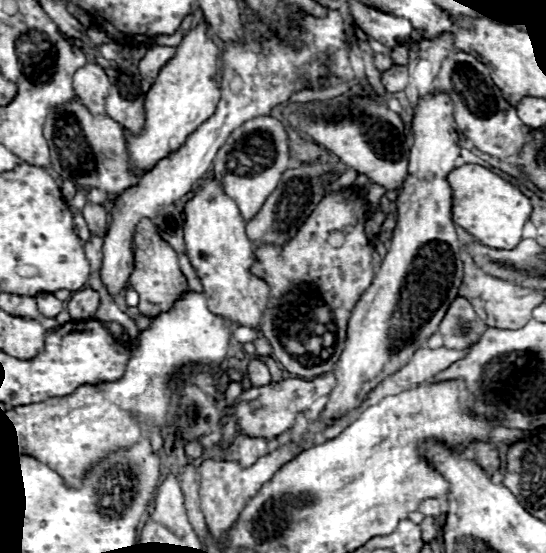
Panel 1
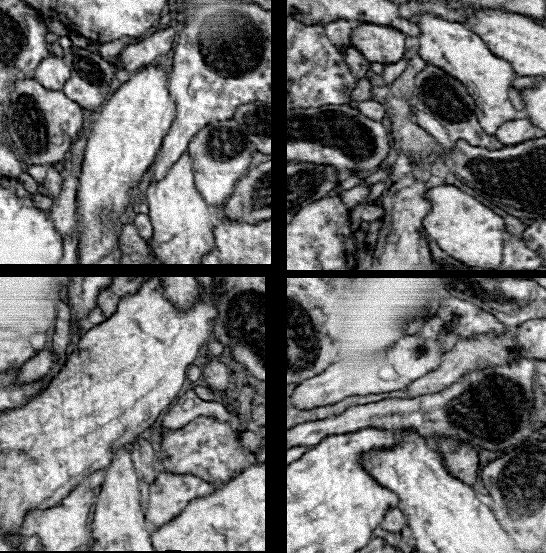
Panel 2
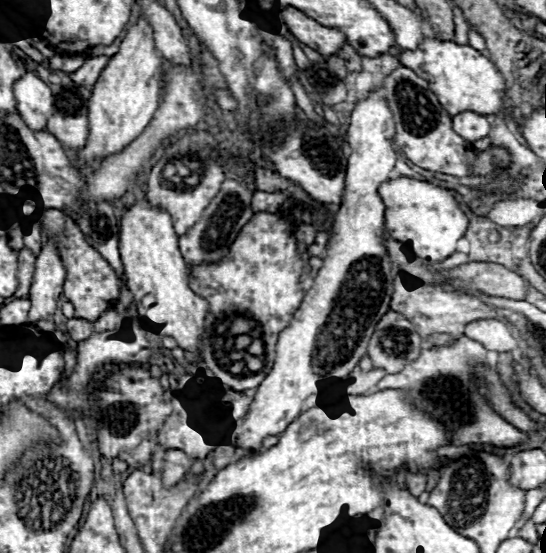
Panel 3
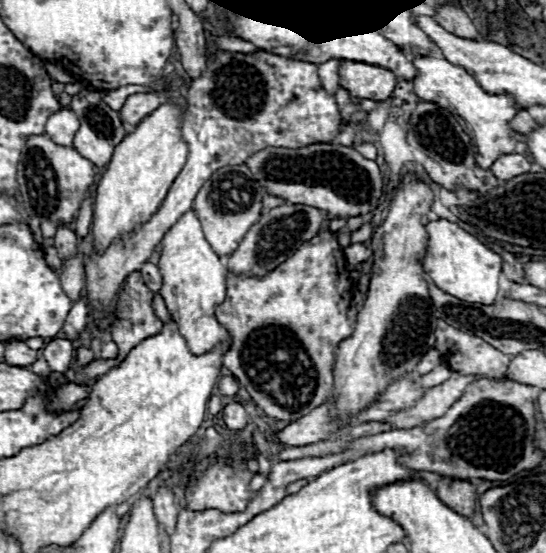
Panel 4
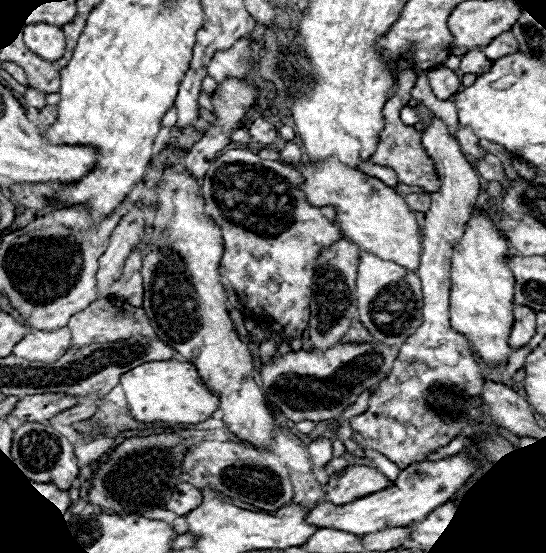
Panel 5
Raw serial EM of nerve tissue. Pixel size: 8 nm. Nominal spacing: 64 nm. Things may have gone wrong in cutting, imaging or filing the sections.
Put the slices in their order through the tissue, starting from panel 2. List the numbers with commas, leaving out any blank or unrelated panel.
2, 4, 5, 1, 3

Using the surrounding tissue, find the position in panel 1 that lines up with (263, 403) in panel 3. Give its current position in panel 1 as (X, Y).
(332, 391)

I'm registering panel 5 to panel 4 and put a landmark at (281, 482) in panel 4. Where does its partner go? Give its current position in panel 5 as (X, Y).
(187, 108)

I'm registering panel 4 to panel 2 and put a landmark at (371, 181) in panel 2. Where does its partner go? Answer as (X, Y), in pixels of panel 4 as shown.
(366, 219)

